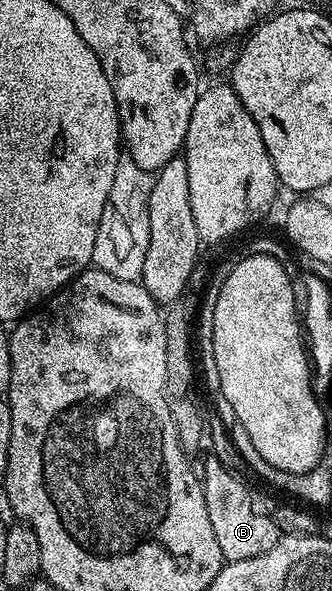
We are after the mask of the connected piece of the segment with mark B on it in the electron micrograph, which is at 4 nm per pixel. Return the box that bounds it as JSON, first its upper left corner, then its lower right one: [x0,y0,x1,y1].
[202,455,282,562]

